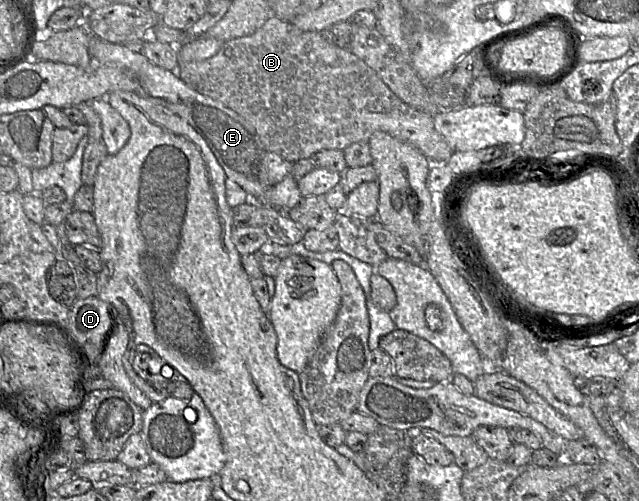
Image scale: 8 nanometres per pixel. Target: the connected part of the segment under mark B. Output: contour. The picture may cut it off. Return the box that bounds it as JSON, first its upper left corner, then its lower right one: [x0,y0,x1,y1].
[176,16,453,165]

